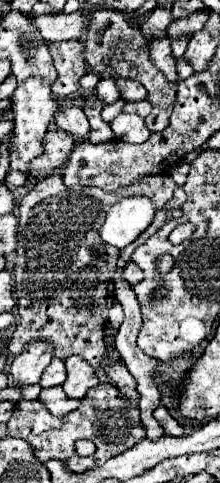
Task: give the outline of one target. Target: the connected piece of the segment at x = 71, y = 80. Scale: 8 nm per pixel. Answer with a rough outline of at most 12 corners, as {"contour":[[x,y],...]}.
{"contour":[[80,40],[52,42],[56,96],[74,94],[88,72]]}

